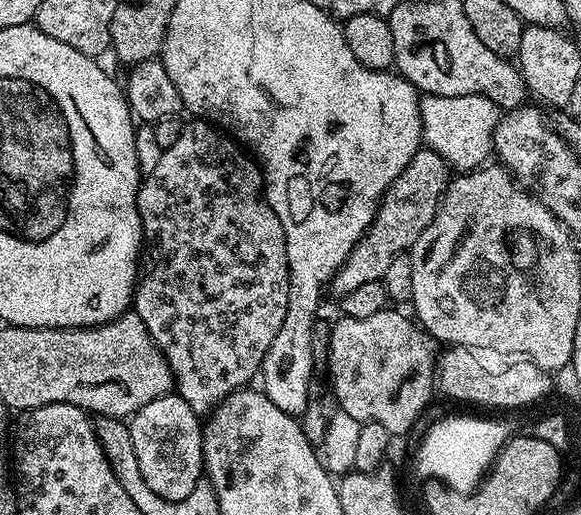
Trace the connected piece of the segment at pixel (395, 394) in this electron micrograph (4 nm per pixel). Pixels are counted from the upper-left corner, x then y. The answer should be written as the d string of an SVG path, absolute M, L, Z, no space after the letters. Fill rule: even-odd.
M390 308L381 309L366 319L339 317L329 332L329 382L337 397L340 413L351 416L357 422L383 424L390 436L405 434L421 418L435 394L435 379L439 361L439 343L426 334L424 329L408 313L400 314Z

